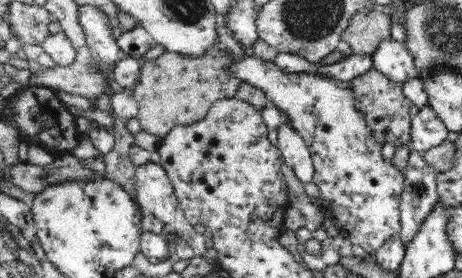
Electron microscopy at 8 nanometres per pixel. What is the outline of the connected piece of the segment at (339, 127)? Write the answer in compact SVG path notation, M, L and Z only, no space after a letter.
M257 57L238 60L230 66L230 70L237 78L262 90L267 100L286 115L292 128L302 136L315 168L312 182L319 186L320 196L331 200L332 211L329 215L337 218L343 233L353 245L359 245L366 253L374 255L387 239L400 234L399 200L403 190L404 172L396 170L391 159L384 160L381 157L382 146L371 139L371 130L367 129L363 113L355 107L355 97L347 83L311 73L286 73L274 62L263 61Z

